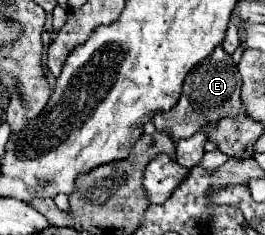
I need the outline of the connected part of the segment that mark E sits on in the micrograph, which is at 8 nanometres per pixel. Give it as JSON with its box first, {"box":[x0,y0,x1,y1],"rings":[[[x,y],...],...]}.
{"box":[153,46,241,140],"rings":[[[217,46],[211,56],[201,60],[187,74],[179,102],[169,112],[155,114],[153,124],[157,126],[157,130],[171,132],[173,140],[191,138],[209,120],[237,116],[241,112],[241,96],[239,94],[241,94],[241,74],[237,72],[237,66],[235,66],[231,54],[227,54],[221,46]]]}

